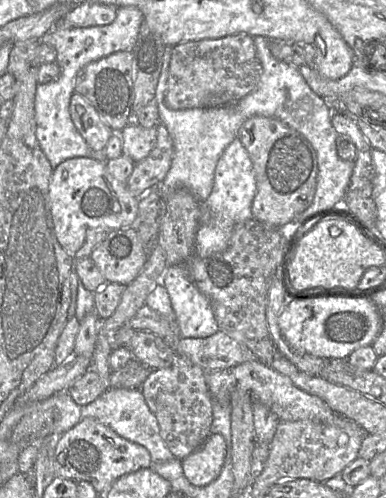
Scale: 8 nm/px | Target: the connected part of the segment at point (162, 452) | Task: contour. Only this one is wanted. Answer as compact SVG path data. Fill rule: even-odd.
M109 389L92 403L83 406L81 416L95 418L119 436L143 446L149 452L153 464L161 464L175 458L162 439L158 421L139 389Z

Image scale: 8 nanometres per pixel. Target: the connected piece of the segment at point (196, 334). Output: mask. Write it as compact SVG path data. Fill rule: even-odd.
M185 265L166 266L159 281L166 289L183 338L206 338L219 329L207 297L193 283Z

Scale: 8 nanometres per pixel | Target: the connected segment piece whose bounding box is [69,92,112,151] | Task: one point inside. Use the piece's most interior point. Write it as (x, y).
(85, 118)

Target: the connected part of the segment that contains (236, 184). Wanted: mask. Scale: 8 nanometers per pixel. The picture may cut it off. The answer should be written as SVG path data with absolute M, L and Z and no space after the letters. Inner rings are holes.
M238 138L234 139L222 153L214 175L211 194L202 203L202 224L199 226L194 250L201 258L222 252L228 245L235 227L252 218L251 206L256 195L255 175L246 149Z

